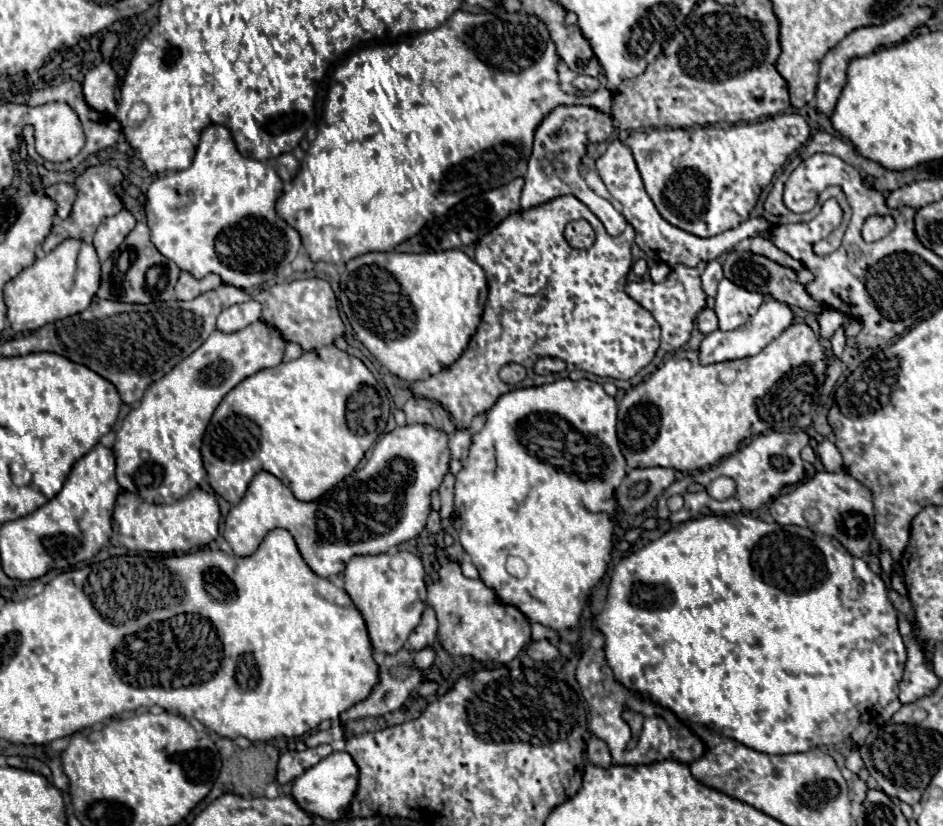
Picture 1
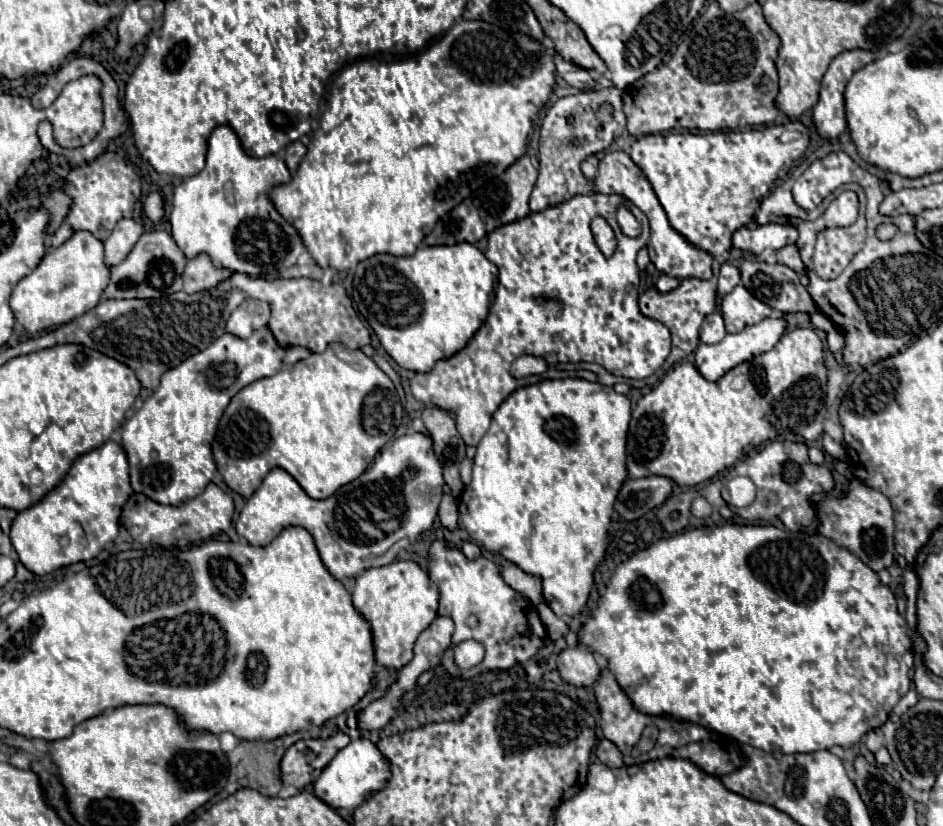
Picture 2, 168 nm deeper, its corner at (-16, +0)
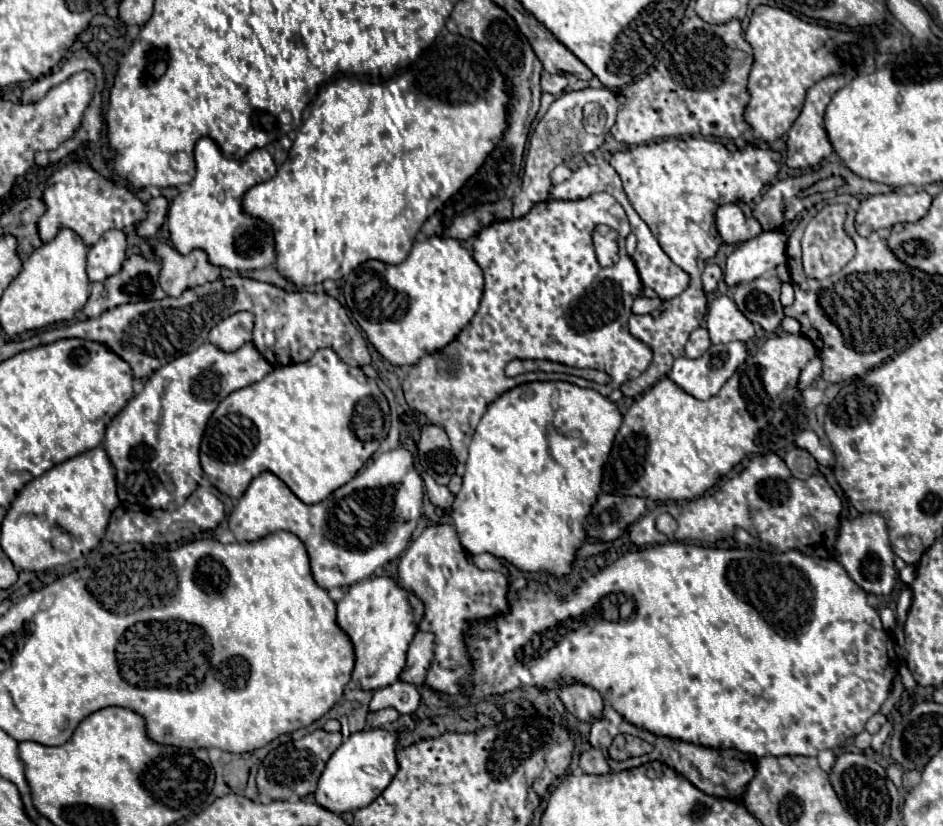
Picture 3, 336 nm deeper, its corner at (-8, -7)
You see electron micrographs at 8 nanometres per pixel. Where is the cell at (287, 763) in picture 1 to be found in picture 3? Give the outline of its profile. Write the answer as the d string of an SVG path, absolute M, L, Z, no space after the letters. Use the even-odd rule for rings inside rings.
M314 730L300 740L288 740L280 744L278 748L268 752L268 756L262 760L262 766L258 768L258 776L256 776L258 792L270 796L272 800L294 800L294 798L304 798L312 794L316 790L318 778L328 758L334 754L334 750L340 744L342 744L340 732L332 734L324 730Z

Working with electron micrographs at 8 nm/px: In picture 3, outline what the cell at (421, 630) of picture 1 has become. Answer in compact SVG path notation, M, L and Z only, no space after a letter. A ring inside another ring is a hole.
M416 632L410 648L408 648L408 656L406 656L406 666L400 674L402 682L408 684L424 684L424 674L428 672L428 666L432 662L432 642L434 636L428 632Z

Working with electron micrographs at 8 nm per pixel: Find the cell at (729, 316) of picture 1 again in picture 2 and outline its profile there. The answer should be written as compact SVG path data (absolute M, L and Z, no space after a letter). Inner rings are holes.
M738 285L732 293L722 297L720 311L726 323L726 331L738 333L748 325L756 325L764 317L770 317L772 307L756 299L744 285Z

